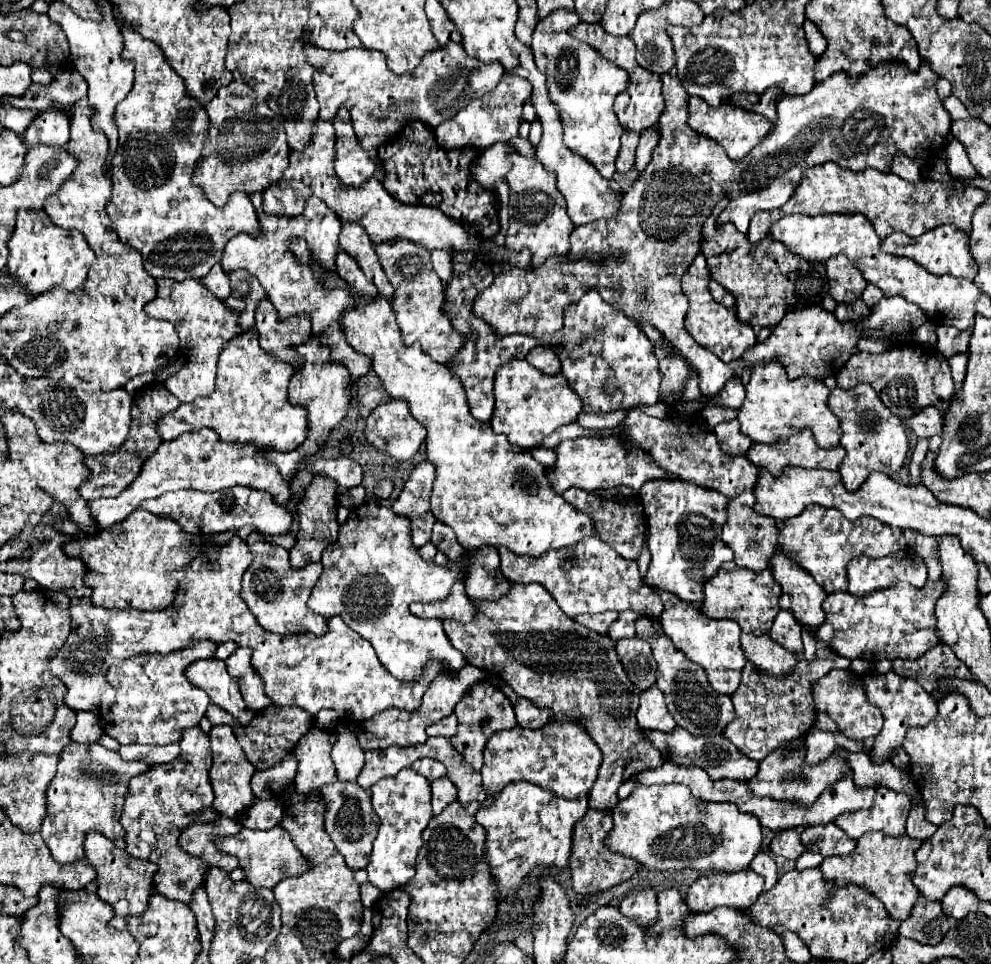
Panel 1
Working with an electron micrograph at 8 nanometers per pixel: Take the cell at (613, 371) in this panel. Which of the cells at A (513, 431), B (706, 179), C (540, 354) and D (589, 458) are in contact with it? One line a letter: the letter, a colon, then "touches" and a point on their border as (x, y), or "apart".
A: touches (572, 390)
B: touches (603, 300)
C: touches (556, 357)
D: apart

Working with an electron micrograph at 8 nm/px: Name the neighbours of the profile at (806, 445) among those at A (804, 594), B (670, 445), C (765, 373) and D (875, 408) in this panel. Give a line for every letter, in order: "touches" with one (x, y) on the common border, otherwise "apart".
A: apart
B: touches (753, 462)
C: touches (796, 434)
D: touches (844, 456)

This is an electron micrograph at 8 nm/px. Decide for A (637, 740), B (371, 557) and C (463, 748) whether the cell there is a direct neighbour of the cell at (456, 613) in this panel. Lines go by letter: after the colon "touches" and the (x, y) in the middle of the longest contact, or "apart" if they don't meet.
A: touches (464, 622)
B: touches (431, 601)
C: apart

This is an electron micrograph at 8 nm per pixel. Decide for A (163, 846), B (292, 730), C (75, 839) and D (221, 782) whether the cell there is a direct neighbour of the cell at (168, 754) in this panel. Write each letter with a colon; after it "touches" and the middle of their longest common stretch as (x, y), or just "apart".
A: touches (172, 760)
B: apart
C: touches (132, 760)
D: apart

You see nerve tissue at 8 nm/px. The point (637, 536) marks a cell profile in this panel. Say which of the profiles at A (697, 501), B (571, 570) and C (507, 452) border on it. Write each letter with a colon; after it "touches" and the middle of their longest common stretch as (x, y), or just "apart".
A: touches (646, 517)
B: touches (615, 549)
C: touches (594, 524)

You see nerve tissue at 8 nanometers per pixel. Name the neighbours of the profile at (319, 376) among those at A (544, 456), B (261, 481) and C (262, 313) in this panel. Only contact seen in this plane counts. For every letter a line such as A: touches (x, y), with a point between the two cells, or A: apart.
A: apart
B: touches (277, 466)
C: touches (299, 353)

